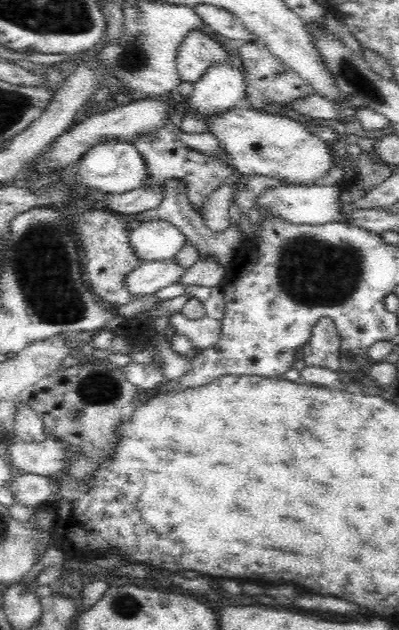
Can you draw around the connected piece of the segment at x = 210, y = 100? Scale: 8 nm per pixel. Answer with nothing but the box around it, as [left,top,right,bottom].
[179,62,245,134]

